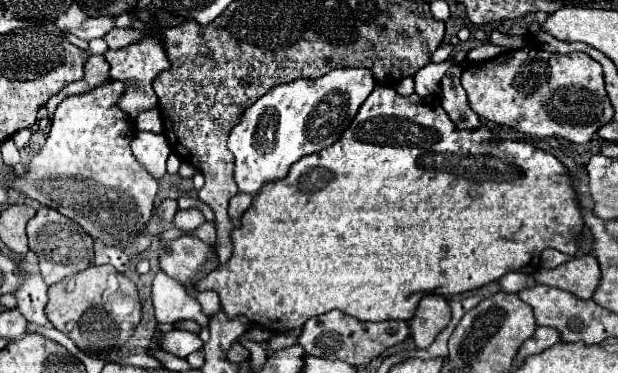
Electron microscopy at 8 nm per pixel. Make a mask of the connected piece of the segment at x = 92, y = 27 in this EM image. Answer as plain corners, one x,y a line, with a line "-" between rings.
89,17
83,21
83,25
79,29
75,29
73,33
85,41
91,41
95,37
105,37
111,29
115,27
115,19
113,17

